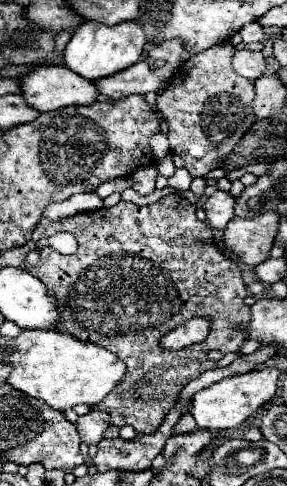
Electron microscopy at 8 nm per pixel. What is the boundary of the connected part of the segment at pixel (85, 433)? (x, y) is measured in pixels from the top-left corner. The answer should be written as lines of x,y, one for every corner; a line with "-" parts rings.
91,409
87,415
79,417
75,423
83,443
89,447
95,447
103,439
103,433
109,425
111,425
111,415
99,409

